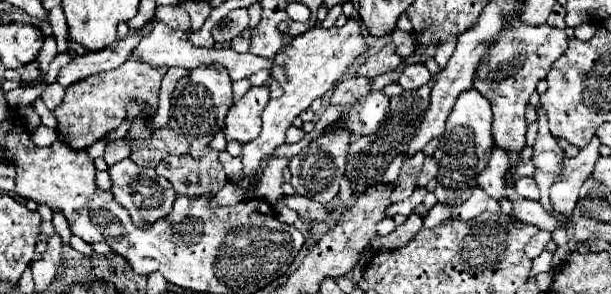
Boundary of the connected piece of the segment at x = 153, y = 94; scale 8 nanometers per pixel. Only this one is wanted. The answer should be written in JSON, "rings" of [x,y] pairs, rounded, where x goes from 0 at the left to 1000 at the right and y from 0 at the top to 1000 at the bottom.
{"rings":[[[213,194],[187,241],[157,248],[108,296],[105,344],[88,378],[95,405],[95,452],[115,500],[144,507],[157,480],[170,473],[180,446],[187,446],[206,405],[206,378],[216,344],[229,350],[236,384],[255,384],[262,276],[272,255],[272,241],[275,228],[249,228],[236,207]]]}

